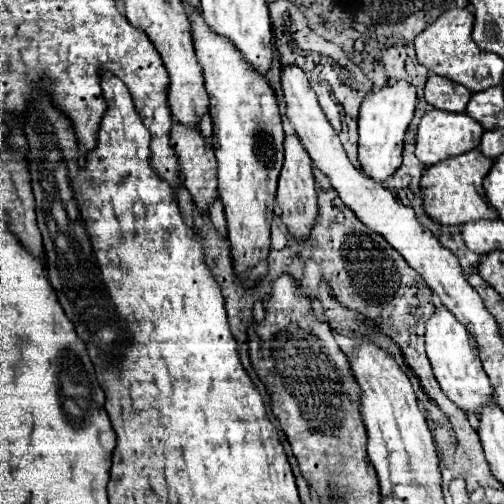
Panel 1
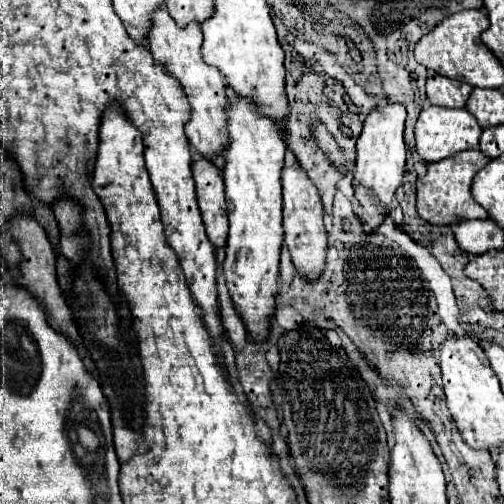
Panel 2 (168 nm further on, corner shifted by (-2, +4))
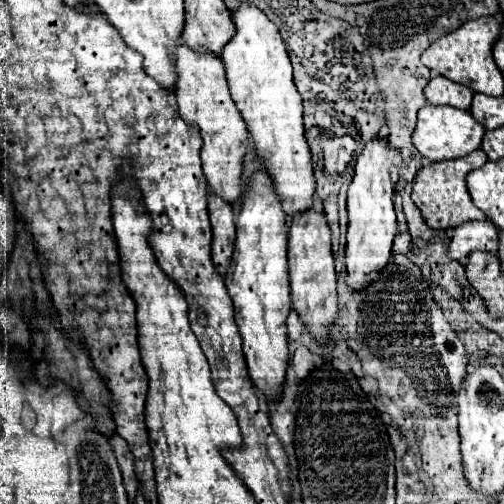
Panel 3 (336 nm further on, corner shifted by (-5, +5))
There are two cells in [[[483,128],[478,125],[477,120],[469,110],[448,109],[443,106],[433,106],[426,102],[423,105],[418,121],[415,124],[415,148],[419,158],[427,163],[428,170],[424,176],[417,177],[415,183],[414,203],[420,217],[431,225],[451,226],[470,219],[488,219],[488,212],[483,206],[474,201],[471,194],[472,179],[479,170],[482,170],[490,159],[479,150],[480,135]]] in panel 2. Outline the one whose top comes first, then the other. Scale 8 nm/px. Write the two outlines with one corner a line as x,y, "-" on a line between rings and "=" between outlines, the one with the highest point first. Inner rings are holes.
426,102
415,124
415,148
424,163
438,162
459,154
463,150
479,149
482,131
483,128
478,125
477,120
469,110
466,110
466,107
448,109
=
479,149
463,150
452,157
427,163
424,176
417,177
414,203
420,217
431,225
451,226
470,219
488,219
488,212
474,201
471,194
472,179
482,170
490,159

